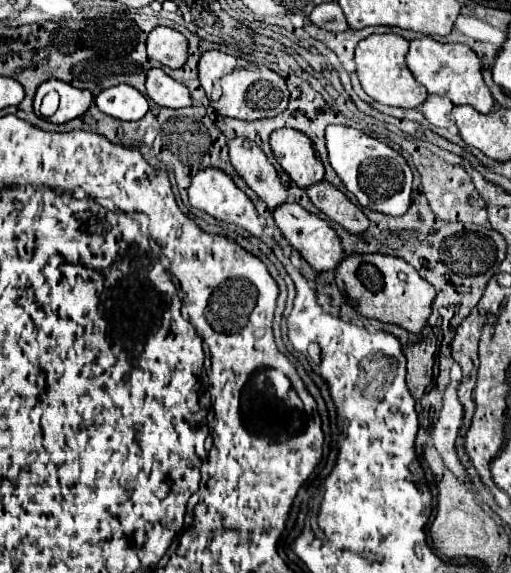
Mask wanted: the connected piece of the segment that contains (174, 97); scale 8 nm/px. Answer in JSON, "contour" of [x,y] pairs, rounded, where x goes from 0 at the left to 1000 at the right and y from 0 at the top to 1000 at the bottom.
{"contour":[[[297,119],[290,126],[286,157],[290,157],[290,168],[313,185],[325,185],[325,188],[376,185],[376,171],[372,171],[368,154],[360,147],[344,143],[341,136],[333,136],[313,119]]]}

